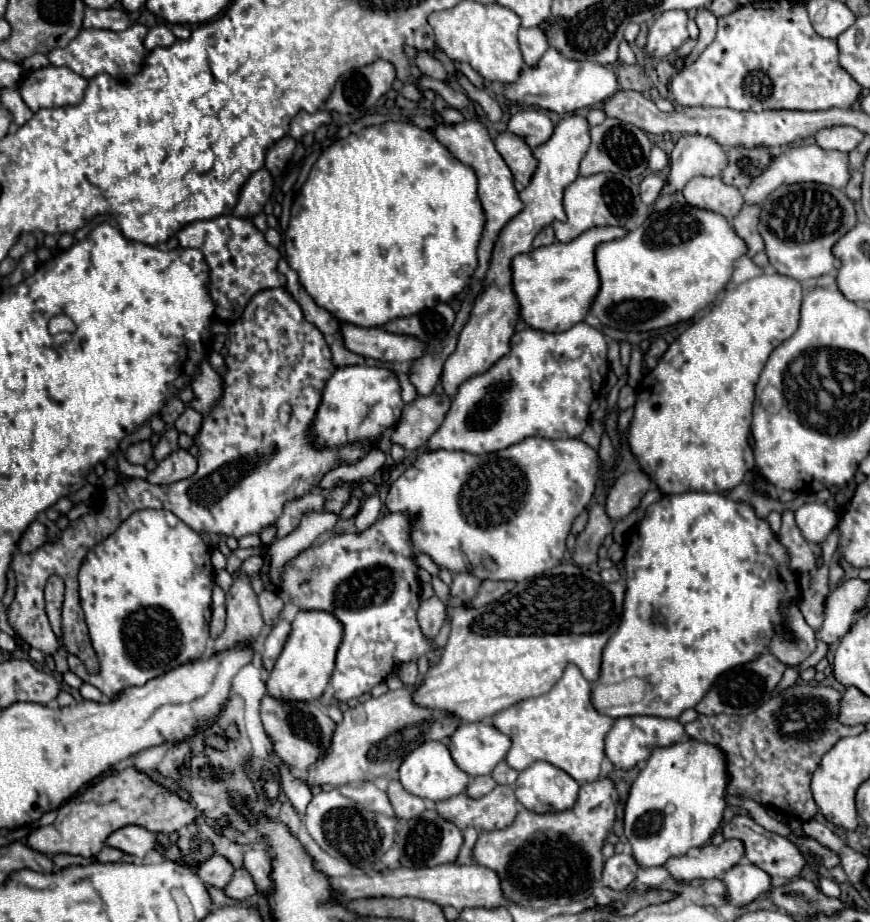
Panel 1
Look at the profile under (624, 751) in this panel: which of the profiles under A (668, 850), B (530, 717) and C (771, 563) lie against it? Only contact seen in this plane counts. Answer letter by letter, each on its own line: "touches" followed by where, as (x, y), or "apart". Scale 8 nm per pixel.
A: touches (663, 746)
B: touches (605, 738)
C: touches (647, 715)

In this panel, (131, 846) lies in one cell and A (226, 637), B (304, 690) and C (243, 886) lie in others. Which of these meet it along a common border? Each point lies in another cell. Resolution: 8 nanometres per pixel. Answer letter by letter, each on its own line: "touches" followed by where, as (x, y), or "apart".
A: apart
B: apart
C: apart

